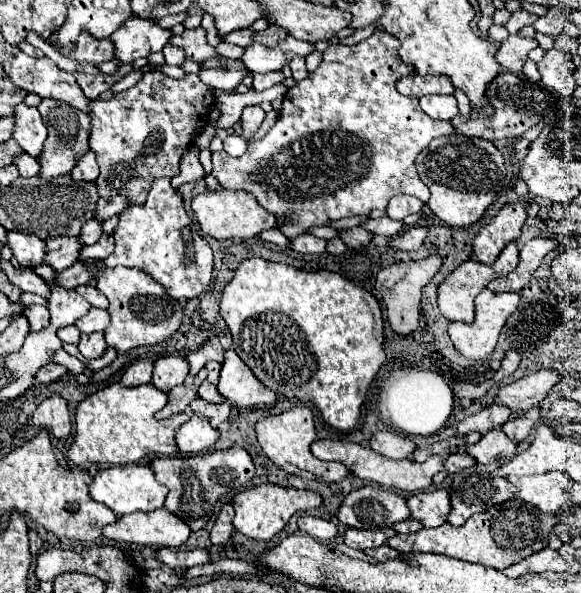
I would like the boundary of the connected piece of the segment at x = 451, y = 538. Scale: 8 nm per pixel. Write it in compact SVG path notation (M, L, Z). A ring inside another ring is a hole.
M508 501L480 515L472 515L466 523L468 525L462 525L462 527L454 527L450 523L444 523L434 529L424 527L410 535L392 537L388 539L388 545L400 553L428 553L430 551L430 553L464 559L468 563L480 563L484 567L502 571L510 567L512 563L518 563L520 559L544 549L550 539L550 529L558 521L554 515L542 513L524 501Z

